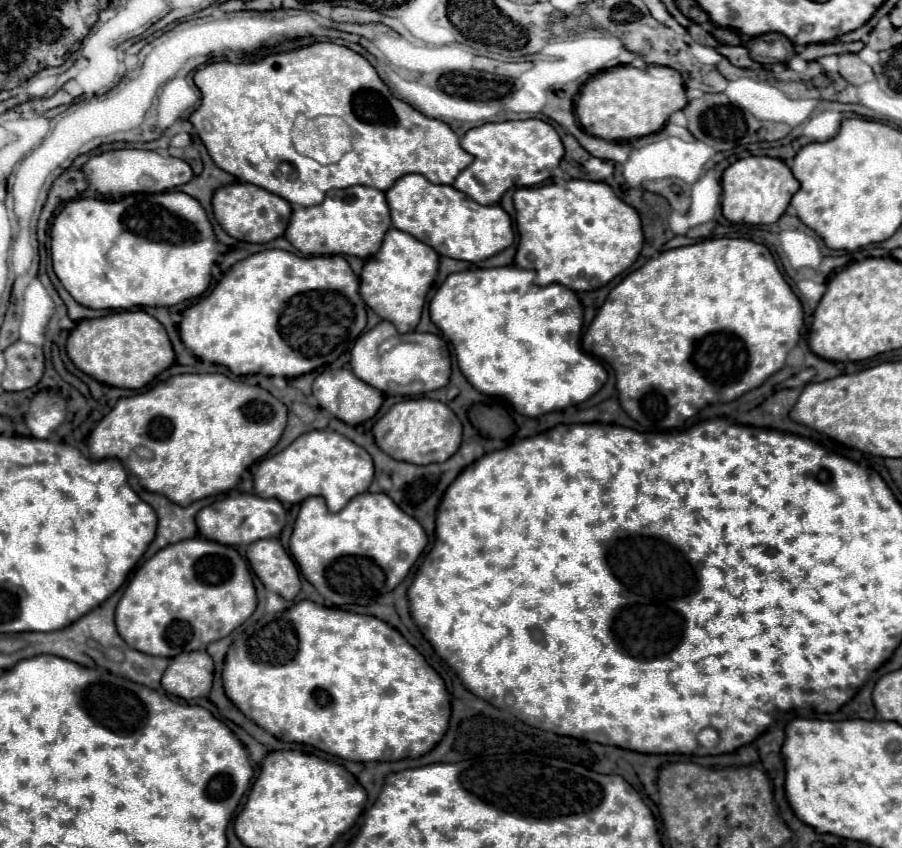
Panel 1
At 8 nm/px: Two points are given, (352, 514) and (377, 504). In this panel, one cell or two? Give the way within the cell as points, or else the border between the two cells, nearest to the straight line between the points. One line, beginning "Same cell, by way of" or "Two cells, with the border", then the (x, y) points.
Same cell, by way of (352, 507)

